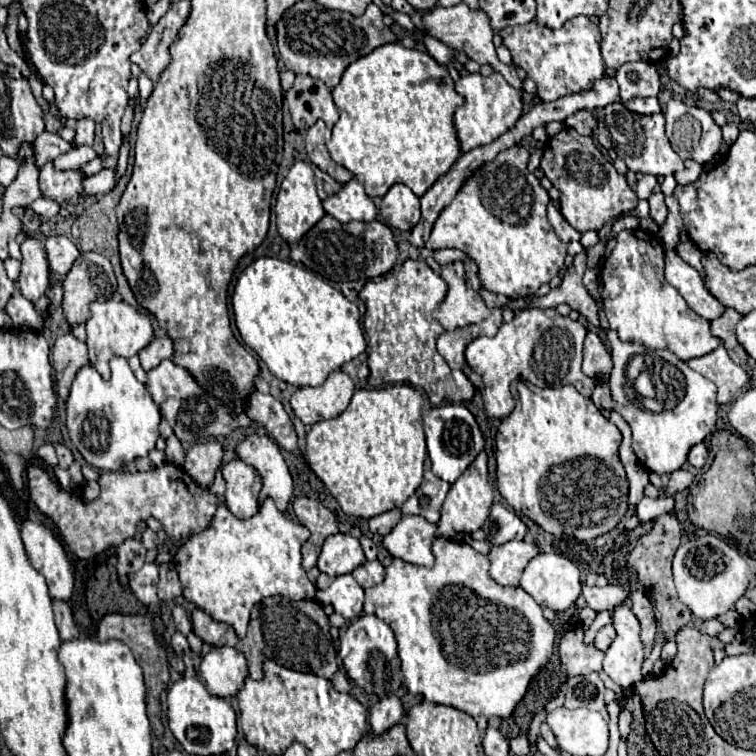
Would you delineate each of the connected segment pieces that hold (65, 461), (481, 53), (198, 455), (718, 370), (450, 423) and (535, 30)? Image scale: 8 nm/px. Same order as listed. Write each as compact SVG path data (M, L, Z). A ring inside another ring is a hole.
M57 443L55 449L57 449L57 457L59 457L59 467L61 467L61 469L67 469L67 467L73 463L71 451L69 451L65 445L61 445L61 443Z
M465 3L453 5L453 7L439 7L433 13L423 17L427 33L437 37L439 41L443 41L447 47L451 49L461 49L463 53L467 53L469 59L477 61L479 65L491 65L497 73L501 73L505 77L505 81L509 85L513 85L517 91L521 91L521 79L517 77L517 71L513 65L503 65L497 55L495 55L495 47L493 47L493 29L489 27L489 17L479 9L479 11L471 11Z
M217 441L197 443L187 451L183 469L199 487L209 487L213 483L215 471L221 467L221 457L223 449Z
M719 347L703 357L687 361L687 365L717 385L717 403L727 405L735 393L749 381L743 367L731 361L725 347Z
M445 403L433 407L423 417L425 437L427 437L427 453L433 463L433 473L447 483L455 483L457 477L469 467L469 463L483 451L483 435L479 431L479 425L473 417L473 413L459 403Z
M573 17L565 21L561 29L547 29L535 21L529 21L525 25L503 27L499 35L513 57L513 65L525 69L527 75L535 81L537 97L541 101L555 101L559 97L585 91L595 79L605 75L605 63L599 49L601 35L589 17Z

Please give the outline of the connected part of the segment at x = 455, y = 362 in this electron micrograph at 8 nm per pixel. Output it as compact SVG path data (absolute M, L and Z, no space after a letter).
M469 327L457 329L455 333L445 331L445 333L437 339L437 351L443 355L443 359L447 361L447 365L449 365L451 369L461 369L477 389L483 389L481 377L479 377L479 375L467 365L467 361L465 361L465 347L467 347L467 343L469 343L471 339L473 339L473 337L471 337Z

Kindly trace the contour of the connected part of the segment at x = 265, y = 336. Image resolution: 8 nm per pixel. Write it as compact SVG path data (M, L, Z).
M257 259L237 279L231 305L245 345L267 363L275 377L297 387L325 383L329 373L361 355L367 346L357 305L302 263Z

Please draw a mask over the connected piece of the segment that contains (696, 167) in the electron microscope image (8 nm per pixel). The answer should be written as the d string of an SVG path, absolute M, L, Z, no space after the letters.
M687 159L687 161L685 161L685 169L675 173L675 181L677 181L679 185L693 183L693 181L695 181L695 179L701 175L701 171L703 171L703 167L701 167L697 161L693 161L693 159Z

